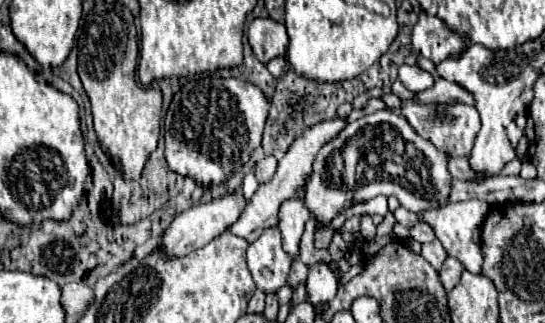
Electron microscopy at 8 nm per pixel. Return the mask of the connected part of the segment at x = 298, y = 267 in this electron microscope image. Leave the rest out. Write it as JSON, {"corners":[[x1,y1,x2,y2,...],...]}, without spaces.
{"corners":[[294,261,294,263,292,263,292,269,290,269,290,275,288,275,288,283,290,283,292,287,296,287,298,283,306,281,308,271,310,271,310,269,308,269,306,263,302,263,302,261]]}

